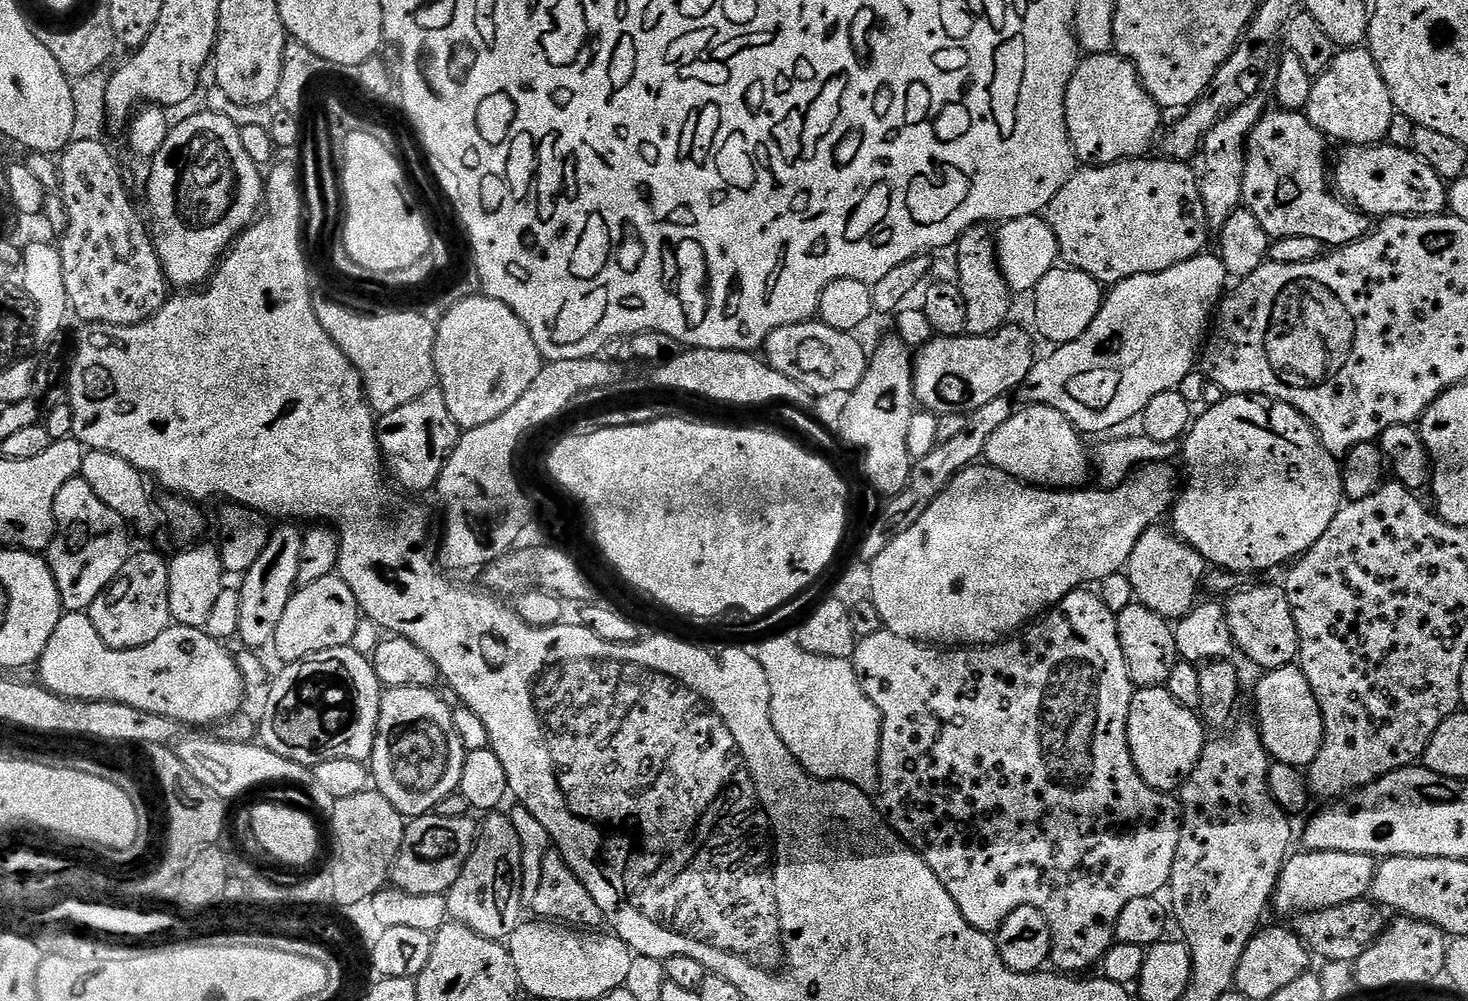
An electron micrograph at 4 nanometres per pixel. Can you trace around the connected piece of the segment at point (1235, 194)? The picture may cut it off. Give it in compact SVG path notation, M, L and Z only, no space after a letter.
M1250 98L1242 102L1242 106L1234 106L1204 136L1204 142L1198 153L1198 179L1202 206L1209 222L1223 222L1241 207L1244 195L1242 182L1244 181L1244 162L1246 159L1246 143L1252 127L1264 117L1266 105L1260 98Z

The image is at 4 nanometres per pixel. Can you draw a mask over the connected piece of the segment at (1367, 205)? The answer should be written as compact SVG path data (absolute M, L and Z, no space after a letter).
M1381 142L1379 144L1349 144L1341 147L1341 149L1340 157L1336 160L1336 172L1334 168L1335 191L1338 193L1341 200L1345 202L1351 201L1365 216L1369 218L1383 218L1385 216L1439 216L1448 208L1448 190L1446 182L1438 174L1434 174L1434 170L1430 170L1430 166L1426 166L1426 162L1422 162L1422 158L1418 158L1415 152L1406 148L1399 148L1387 142Z

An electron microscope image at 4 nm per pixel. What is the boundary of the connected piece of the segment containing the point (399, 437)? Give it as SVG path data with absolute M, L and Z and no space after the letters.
M433 386L426 394L414 398L414 402L406 402L406 406L398 406L398 410L383 413L376 425L376 441L387 471L396 475L405 493L416 494L412 492L435 489L442 466L446 466L454 446L460 441L461 431L450 414L450 406L446 406L443 390Z

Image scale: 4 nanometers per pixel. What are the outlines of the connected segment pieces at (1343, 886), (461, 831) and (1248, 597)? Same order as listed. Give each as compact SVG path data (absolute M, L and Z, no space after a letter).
M1300 851L1285 861L1279 882L1273 893L1273 907L1286 914L1303 914L1346 902L1363 899L1371 893L1377 859L1366 854L1346 854L1344 851Z
M435 814L415 817L405 827L402 846L392 863L391 883L412 894L447 894L454 882L458 882L458 874L462 874L472 845L476 843L478 824L472 819L471 815L458 818Z
M1279 583L1252 584L1249 588L1243 588L1231 593L1224 604L1233 645L1260 670L1296 664L1300 654L1300 639L1286 590Z

